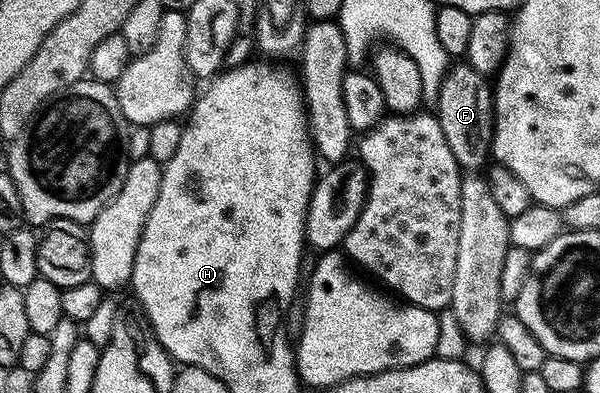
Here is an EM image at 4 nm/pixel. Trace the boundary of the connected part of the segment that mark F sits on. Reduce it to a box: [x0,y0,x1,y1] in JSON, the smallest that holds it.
[433,64,495,170]

